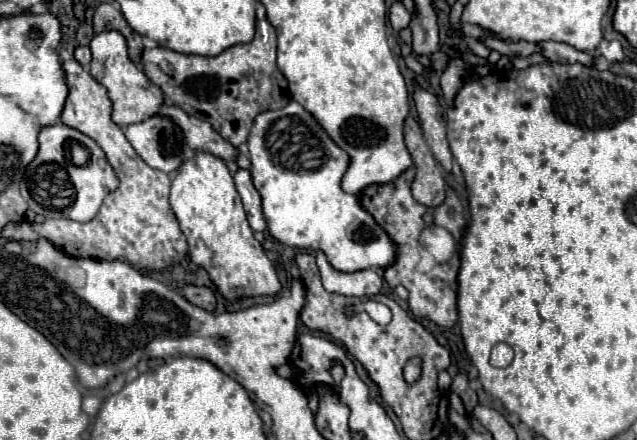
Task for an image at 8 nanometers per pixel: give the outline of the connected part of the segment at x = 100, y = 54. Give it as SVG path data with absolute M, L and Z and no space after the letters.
M109 30L109 32L101 32L93 36L89 48L93 54L93 60L89 64L89 74L107 88L107 96L113 102L111 118L117 126L127 128L129 124L141 122L145 118L151 118L155 112L159 112L159 106L163 104L163 96L159 88L155 88L147 80L147 76L129 60L125 38L119 32Z

